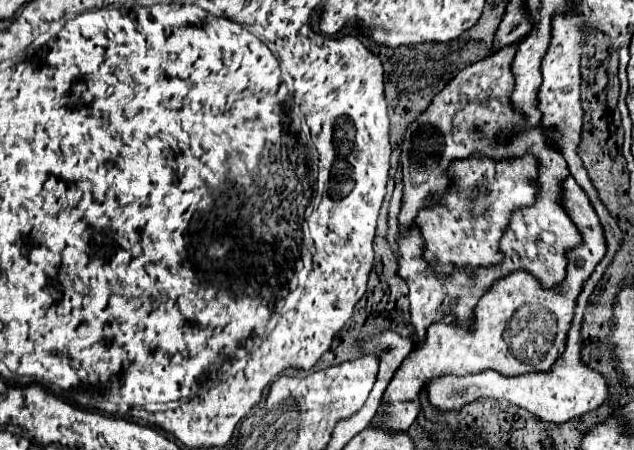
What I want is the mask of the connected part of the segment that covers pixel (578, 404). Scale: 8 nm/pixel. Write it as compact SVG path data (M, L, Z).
M604 254L602 262L594 268L592 276L584 282L582 292L576 298L576 310L574 310L574 320L570 324L570 330L566 334L566 348L556 360L556 366L550 368L550 372L528 372L520 376L504 376L496 370L482 370L478 374L466 374L466 376L456 376L456 374L442 374L434 376L432 380L426 382L424 390L428 394L430 404L434 406L436 412L450 412L454 408L464 408L466 404L478 400L478 398L496 398L496 400L508 400L536 416L540 416L546 422L566 422L572 418L578 418L594 408L598 408L606 400L606 378L594 370L590 370L582 360L580 360L580 324L584 316L584 308L588 304L588 298L602 278L604 270L612 262L614 256Z

